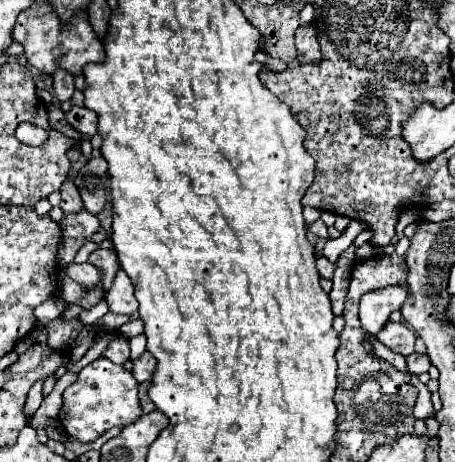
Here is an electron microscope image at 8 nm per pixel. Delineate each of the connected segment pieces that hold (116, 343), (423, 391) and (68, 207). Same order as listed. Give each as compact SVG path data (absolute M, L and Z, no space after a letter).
M115 337L103 351L103 357L111 359L115 364L123 365L129 359L129 341L125 337Z
M409 373L409 375L411 375L413 387L419 391L417 403L415 403L415 409L413 409L413 415L415 415L415 419L427 419L427 417L431 417L435 413L433 411L433 403L431 403L431 391L427 389L427 385L423 385L419 381L417 375L413 375L413 373Z
M65 181L61 185L61 209L65 215L71 215L71 213L79 213L83 209L83 201L81 201L81 195L77 191L77 187L71 183L71 181Z

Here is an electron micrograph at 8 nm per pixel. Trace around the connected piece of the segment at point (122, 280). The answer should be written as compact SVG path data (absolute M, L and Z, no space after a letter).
M121 269L115 277L113 289L105 297L109 311L115 315L131 315L137 311L137 299L133 295L133 283L129 281L127 273Z

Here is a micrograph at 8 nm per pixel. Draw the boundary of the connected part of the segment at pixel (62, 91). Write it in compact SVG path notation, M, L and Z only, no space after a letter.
M59 69L55 75L53 75L53 91L55 91L55 97L59 101L69 101L73 97L73 91L75 91L75 85L73 85L73 75Z

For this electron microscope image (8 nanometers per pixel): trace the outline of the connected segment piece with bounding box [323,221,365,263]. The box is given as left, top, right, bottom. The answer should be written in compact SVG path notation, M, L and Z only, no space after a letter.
M351 221L349 223L349 227L341 233L341 237L337 237L337 239L327 239L327 243L325 243L325 247L323 247L323 255L327 257L327 259L331 259L331 263L335 263L337 261L337 257L353 243L353 239L359 235L359 231L363 231L365 229L365 225L361 225L359 221Z

